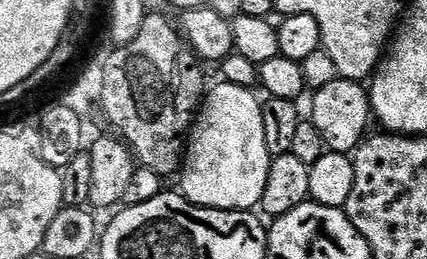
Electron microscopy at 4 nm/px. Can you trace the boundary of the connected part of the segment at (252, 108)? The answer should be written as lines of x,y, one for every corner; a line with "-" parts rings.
219,83
207,90
206,96
203,98
202,104
194,118
194,124
190,130
190,140
186,145
186,156
182,161
182,168
179,170
178,178
180,177
179,192
187,201
200,205
203,209
243,209
252,211
261,204
263,191
266,189
268,168
270,164
270,154
266,147
266,134
262,131
262,111
260,110
262,101
261,98
255,97
255,92
252,89
243,89
237,85
227,83

